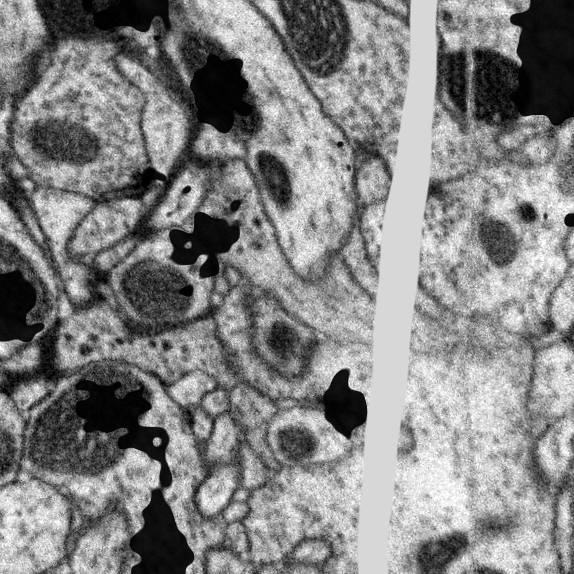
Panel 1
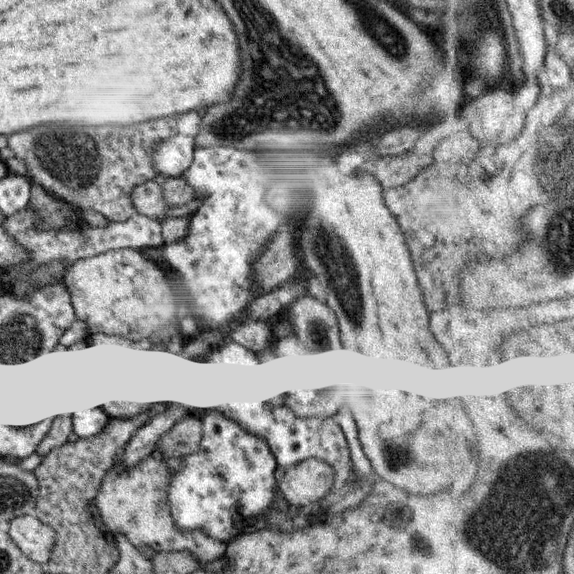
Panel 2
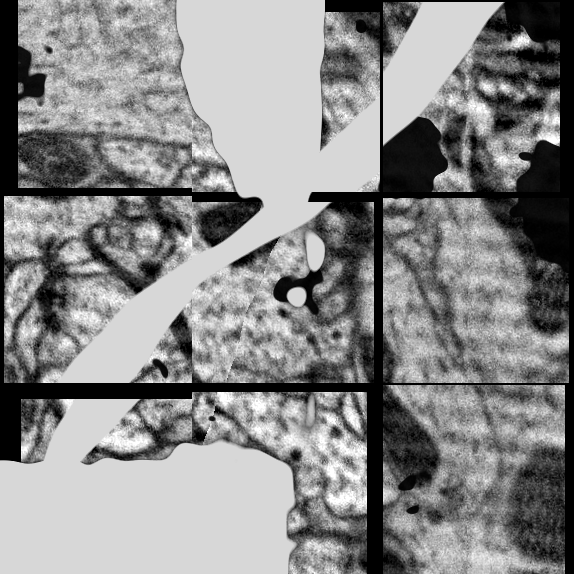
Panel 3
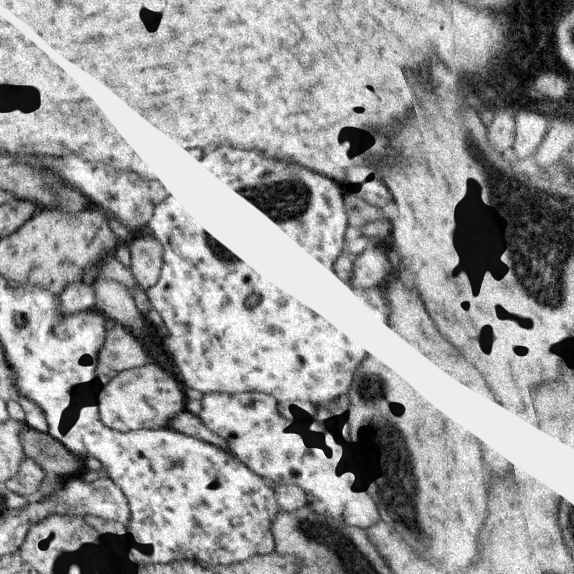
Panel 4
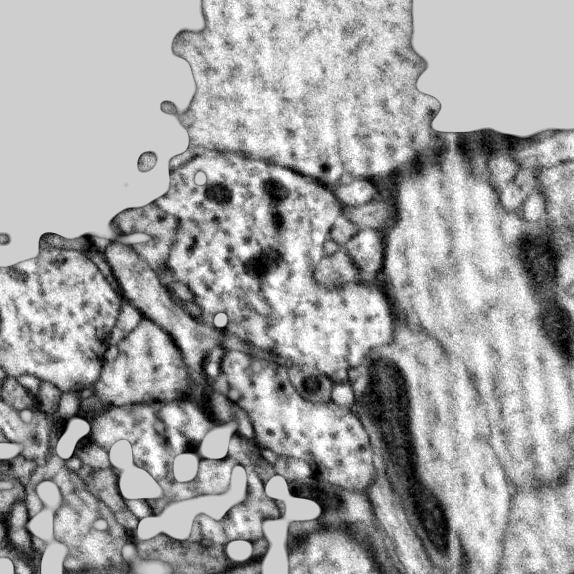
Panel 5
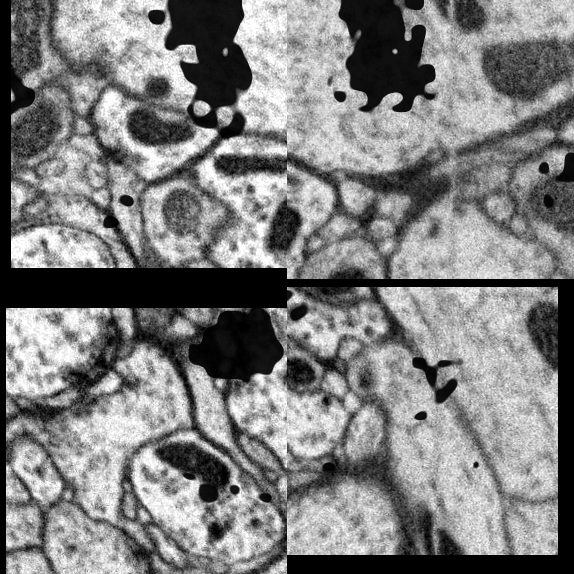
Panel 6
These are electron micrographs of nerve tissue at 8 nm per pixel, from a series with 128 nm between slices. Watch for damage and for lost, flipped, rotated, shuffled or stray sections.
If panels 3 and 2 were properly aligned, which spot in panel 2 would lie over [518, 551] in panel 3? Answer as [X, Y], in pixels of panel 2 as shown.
[507, 558]

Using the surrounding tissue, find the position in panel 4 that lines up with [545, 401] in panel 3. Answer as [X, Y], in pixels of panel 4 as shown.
[538, 368]

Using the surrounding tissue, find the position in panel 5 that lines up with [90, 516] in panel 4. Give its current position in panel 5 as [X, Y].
[89, 492]

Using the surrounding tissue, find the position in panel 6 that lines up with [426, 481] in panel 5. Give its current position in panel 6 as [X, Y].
[410, 461]

